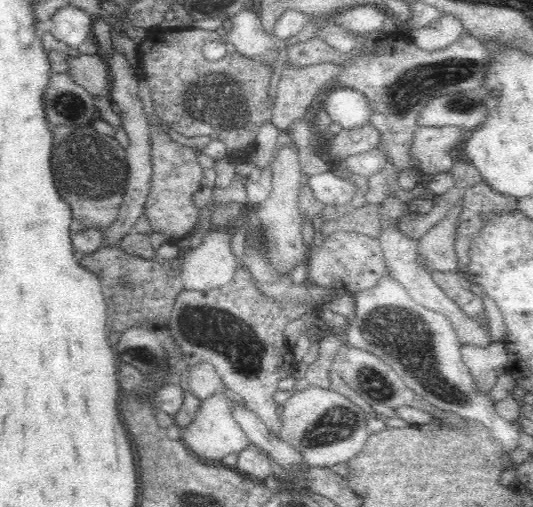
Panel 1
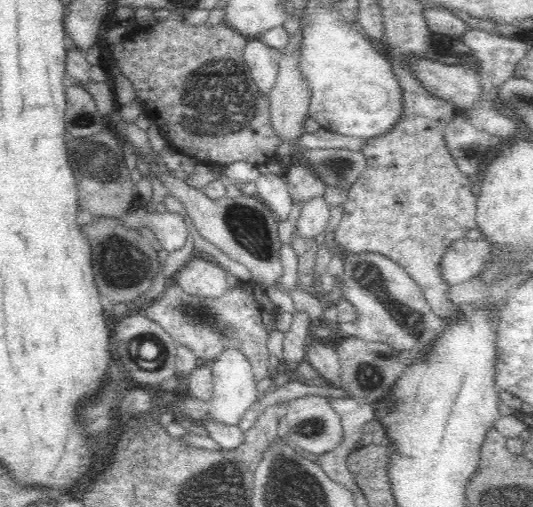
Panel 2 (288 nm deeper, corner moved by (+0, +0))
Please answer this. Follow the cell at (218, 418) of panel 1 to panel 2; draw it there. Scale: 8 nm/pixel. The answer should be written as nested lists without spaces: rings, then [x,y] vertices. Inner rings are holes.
[[[226,348],[222,350],[216,360],[210,366],[212,378],[214,378],[214,394],[210,400],[200,402],[200,400],[182,400],[176,396],[176,392],[162,392],[162,402],[166,406],[170,406],[176,416],[186,416],[192,422],[222,422],[222,424],[230,424],[236,426],[240,422],[240,418],[244,416],[244,412],[254,406],[256,400],[256,380],[254,380],[254,368],[248,362],[248,358],[244,356],[242,350],[236,348]]]

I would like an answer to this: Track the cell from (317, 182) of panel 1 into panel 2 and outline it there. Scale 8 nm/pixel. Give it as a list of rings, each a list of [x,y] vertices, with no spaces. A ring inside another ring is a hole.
[[[324,196],[312,198],[310,202],[306,202],[302,206],[300,218],[296,222],[296,236],[298,238],[316,238],[320,240],[324,236],[324,228],[328,226],[328,218],[330,218],[330,208],[324,202]]]

